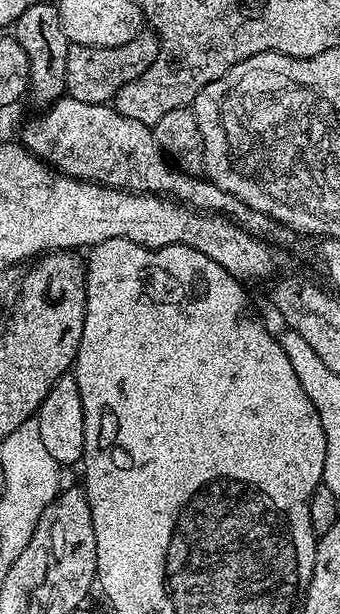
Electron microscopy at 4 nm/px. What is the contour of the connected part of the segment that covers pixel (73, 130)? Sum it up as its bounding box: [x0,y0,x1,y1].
[23,96,275,236]

